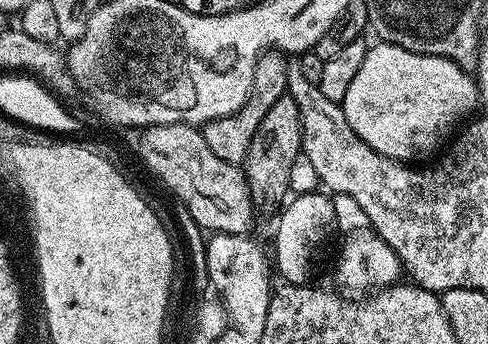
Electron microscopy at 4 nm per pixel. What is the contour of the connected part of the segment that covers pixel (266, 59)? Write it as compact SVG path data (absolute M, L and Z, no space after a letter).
M280 51L262 53L257 60L247 103L243 103L243 107L239 107L239 111L229 117L208 121L205 125L200 126L203 139L207 139L207 147L211 147L211 152L219 155L219 159L232 165L241 165L244 162L263 119L267 119L267 111L271 111L271 107L275 107L275 102L280 97L286 96L289 88L289 66L290 62L287 60L286 54Z

